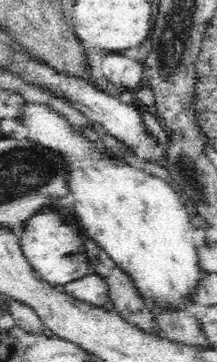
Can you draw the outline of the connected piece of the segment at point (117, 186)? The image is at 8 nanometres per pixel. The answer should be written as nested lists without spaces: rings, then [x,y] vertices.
[[[25,100],[19,108],[17,122],[19,122],[18,129],[25,128],[25,136],[31,143],[59,157],[68,192],[73,194],[73,206],[80,226],[123,269],[127,269],[133,275],[133,281],[137,283],[141,295],[151,297],[157,303],[173,303],[173,305],[187,303],[186,296],[196,283],[201,270],[196,263],[196,247],[191,236],[195,228],[177,191],[159,176],[148,174],[139,167],[130,166],[113,154],[100,140],[97,142],[91,140],[81,128],[73,125],[63,112],[49,104]]]

